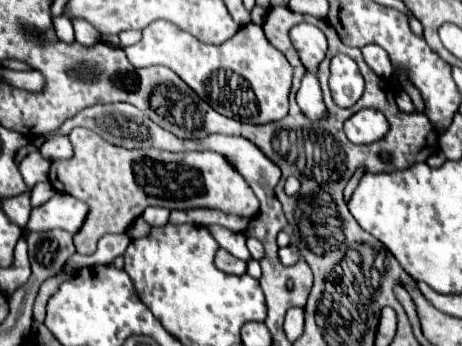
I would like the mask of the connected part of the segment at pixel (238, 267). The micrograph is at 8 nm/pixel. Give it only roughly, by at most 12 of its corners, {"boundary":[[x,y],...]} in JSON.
{"boundary":[[217,250],[215,266],[225,274],[245,274],[247,262]]}

